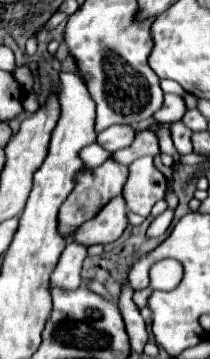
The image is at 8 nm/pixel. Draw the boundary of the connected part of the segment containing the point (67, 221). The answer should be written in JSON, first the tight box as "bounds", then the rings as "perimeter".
{"bounds":[59,158,127,238],"perimeter":[[[107,158],[99,168],[83,168],[83,172],[75,176],[75,188],[71,190],[71,194],[67,196],[67,200],[59,210],[59,234],[67,238],[79,224],[93,218],[113,196],[121,194],[125,180],[127,180],[127,166],[119,164],[113,158]]]}

